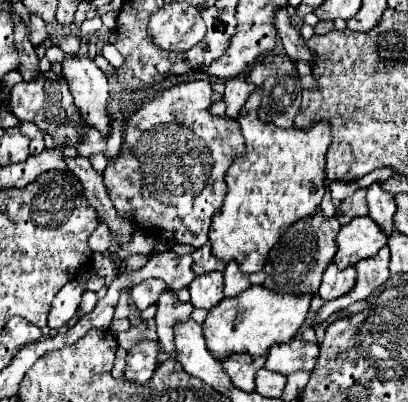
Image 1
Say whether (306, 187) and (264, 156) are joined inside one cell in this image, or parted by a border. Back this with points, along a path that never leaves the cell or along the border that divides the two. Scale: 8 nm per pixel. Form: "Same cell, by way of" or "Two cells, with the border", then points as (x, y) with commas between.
Same cell, by way of (303, 191)

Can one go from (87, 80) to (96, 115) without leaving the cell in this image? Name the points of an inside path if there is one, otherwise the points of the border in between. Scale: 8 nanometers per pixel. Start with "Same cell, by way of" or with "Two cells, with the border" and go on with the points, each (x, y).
Same cell, by way of (88, 98)

